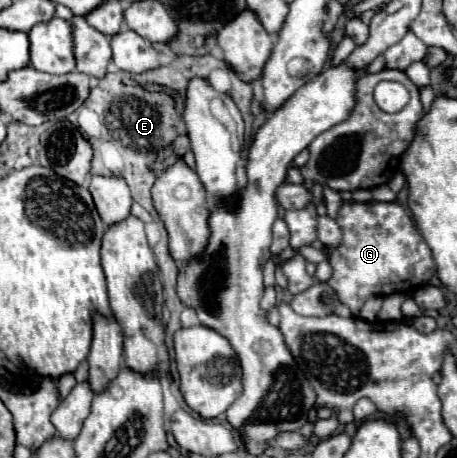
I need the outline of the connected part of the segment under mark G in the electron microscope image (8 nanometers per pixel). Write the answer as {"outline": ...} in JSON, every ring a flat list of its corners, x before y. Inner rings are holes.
{"outline":[[351,202,341,206,335,220,343,232,341,244,335,248,321,248,333,268,333,276,327,284,335,290,339,302,351,308,353,316,359,314,361,306,371,296,405,292,411,286,415,288,431,280,435,270,431,250,403,206,393,202]]}

